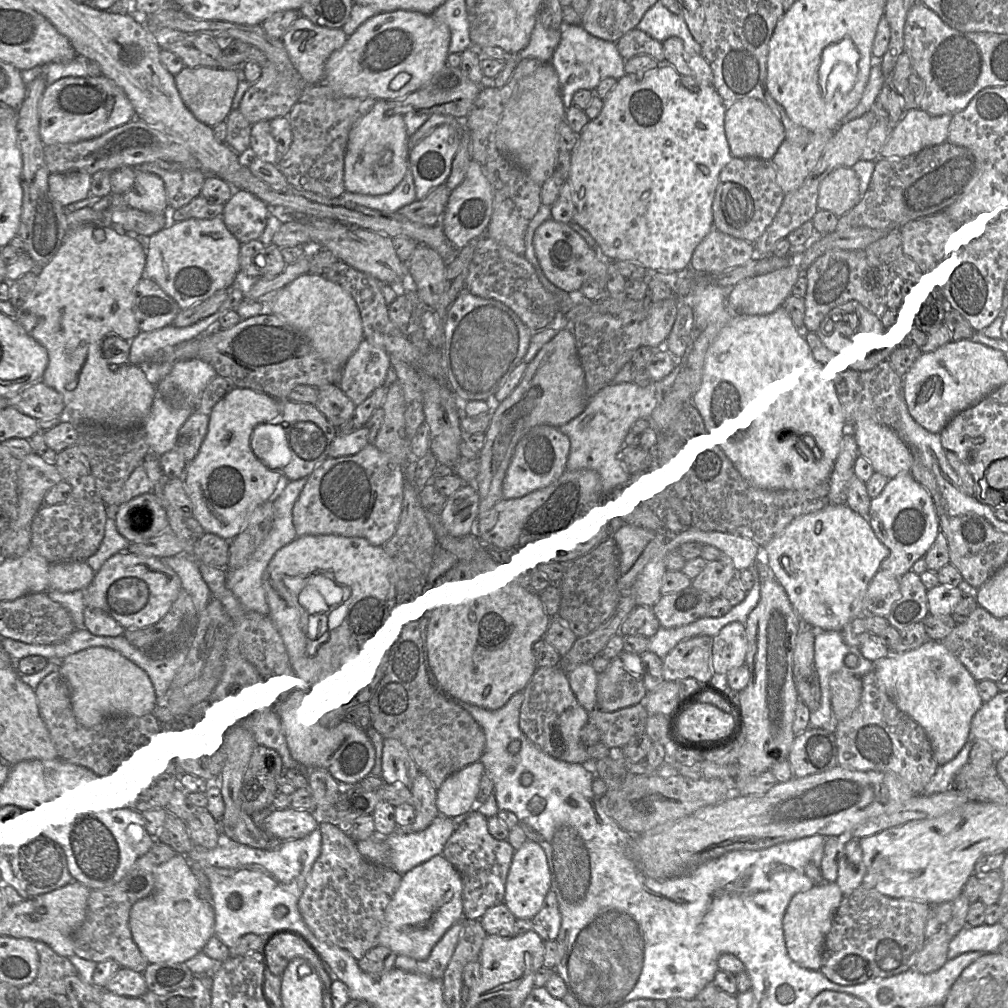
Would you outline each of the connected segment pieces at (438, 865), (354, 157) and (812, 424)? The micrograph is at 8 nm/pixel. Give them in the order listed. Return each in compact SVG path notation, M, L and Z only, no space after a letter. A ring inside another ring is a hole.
M435 854L401 874L399 885L394 892L384 915L384 922L378 936L378 945L385 946L397 955L415 960L426 960L435 944L445 932L463 918L462 879L455 867L441 854Z
M377 100L348 135L344 158L344 186L352 193L382 195L391 192L408 168L408 134L402 114L394 112L386 100Z
M785 309L766 317L738 315L721 329L706 354L704 383L701 390L694 395L692 404L704 415L711 431L726 449L740 472L756 484L773 489L803 489L828 480L839 452L843 433L846 428L849 428L846 425L839 399L806 341L803 330L799 330L795 326ZM806 435L813 438L815 448L811 449L803 441L803 437Z

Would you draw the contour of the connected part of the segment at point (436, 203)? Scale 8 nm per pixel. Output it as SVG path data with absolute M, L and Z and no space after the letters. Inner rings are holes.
M446 184L433 189L424 199L416 200L400 208L397 212L412 222L432 226L443 218L451 191Z

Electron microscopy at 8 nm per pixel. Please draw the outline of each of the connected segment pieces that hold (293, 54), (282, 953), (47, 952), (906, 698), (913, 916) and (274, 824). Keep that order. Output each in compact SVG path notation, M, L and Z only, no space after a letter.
M299 16L282 37L289 58L309 85L324 83L329 56L346 42L342 28L328 28Z
M280 933L272 937L265 945L265 968L274 976L281 977L288 963L295 958L308 961L322 981L323 1006L325 1006L325 990L333 982L323 967L316 951L302 937L291 933Z
M35 939L39 957L37 974L30 981L19 986L23 1001L31 1000L43 993L65 994L64 979L78 975L76 967L68 957L60 956L43 940Z
M926 640L916 649L876 660L873 671L898 709L923 728L938 765L953 760L969 739L972 718L983 704L978 682L966 667L940 641Z
M863 885L859 886L850 895L843 896L835 912L825 937L820 972L836 984L849 986L915 969L917 957L927 940L924 932L929 909L930 905L925 902L891 898Z
M284 807L267 815L260 827L275 838L291 839L312 832L319 827L319 823L310 811Z

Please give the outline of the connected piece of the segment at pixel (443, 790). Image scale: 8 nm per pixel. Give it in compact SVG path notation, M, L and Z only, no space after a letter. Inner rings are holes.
M473 762L451 773L436 789L436 806L440 815L465 816L476 806L476 796L484 765Z

